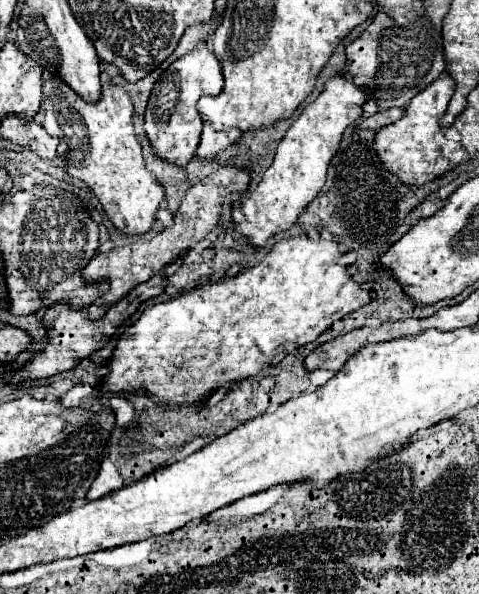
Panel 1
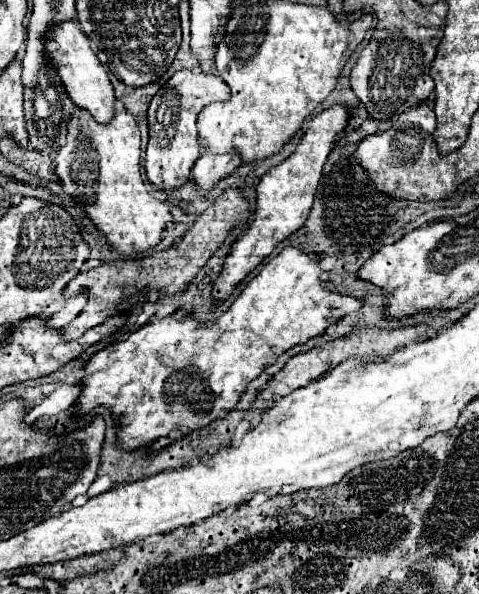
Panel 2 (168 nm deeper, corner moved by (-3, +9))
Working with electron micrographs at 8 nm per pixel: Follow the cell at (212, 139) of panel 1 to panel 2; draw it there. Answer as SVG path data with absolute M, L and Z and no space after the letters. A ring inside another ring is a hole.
M203 149L201 157L197 159L191 177L195 179L195 183L199 185L201 191L209 191L213 187L215 181L219 181L221 177L227 176L235 171L235 167L241 163L239 155L215 155L209 149Z

